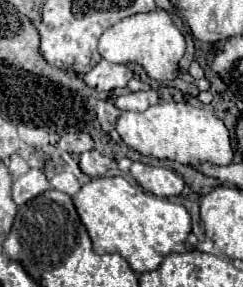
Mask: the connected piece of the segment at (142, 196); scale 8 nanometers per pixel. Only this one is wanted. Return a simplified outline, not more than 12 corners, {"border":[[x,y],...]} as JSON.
{"border":[[123,177],[73,197],[97,255],[155,271],[187,209]]}

